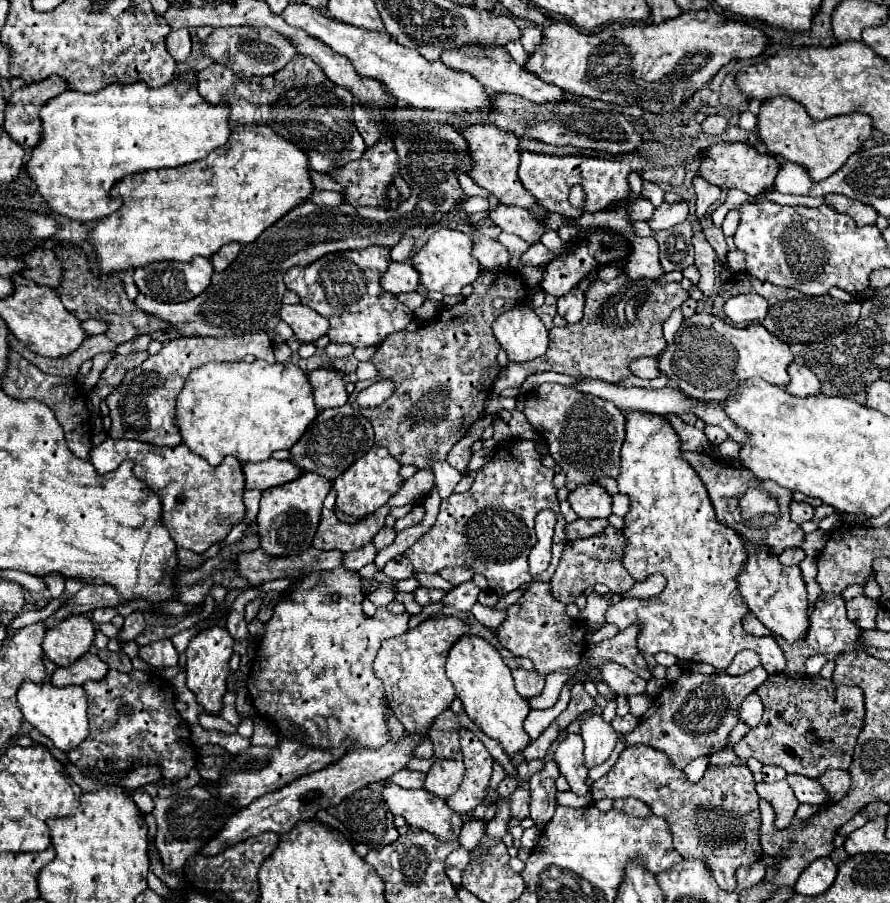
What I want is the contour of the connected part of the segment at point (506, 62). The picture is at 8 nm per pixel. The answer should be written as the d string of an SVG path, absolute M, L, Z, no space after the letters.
M460 47L460 51L444 51L442 53L442 63L466 71L472 77L476 77L490 95L500 95L500 93L514 93L520 95L532 103L564 103L564 91L560 91L556 85L540 81L532 73L522 73L522 67L514 63L510 53L504 47Z

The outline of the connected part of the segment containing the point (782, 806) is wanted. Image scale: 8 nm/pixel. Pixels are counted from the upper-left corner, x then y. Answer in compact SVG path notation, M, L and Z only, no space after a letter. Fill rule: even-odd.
M778 781L778 783L758 783L756 785L756 791L760 797L766 797L768 801L772 801L772 805L776 807L776 821L774 825L776 827L788 827L796 809L798 809L798 801L794 799L794 793L792 789L788 787L786 781Z

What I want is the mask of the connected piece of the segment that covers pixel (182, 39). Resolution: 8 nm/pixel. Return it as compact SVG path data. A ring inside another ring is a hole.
M180 29L180 31L170 33L166 37L166 47L168 47L168 53L176 61L184 61L190 55L190 33L188 33L188 29Z

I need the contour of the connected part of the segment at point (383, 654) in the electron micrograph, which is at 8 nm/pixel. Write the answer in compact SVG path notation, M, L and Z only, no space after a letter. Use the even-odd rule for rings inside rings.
M438 615L422 621L418 627L408 629L402 635L386 639L380 645L374 661L374 673L384 683L390 709L404 729L412 733L426 733L432 721L454 701L454 687L444 673L444 663L452 645L464 635L472 635L472 631L462 619Z

